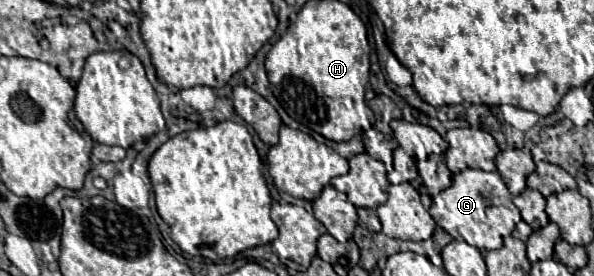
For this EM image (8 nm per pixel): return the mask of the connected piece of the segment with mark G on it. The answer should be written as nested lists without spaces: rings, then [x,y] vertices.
[[[463,169],[451,177],[451,185],[433,197],[429,215],[439,227],[443,227],[453,239],[459,235],[477,249],[499,249],[505,235],[511,235],[521,221],[519,209],[513,205],[513,197],[499,173],[487,173],[483,169]]]

